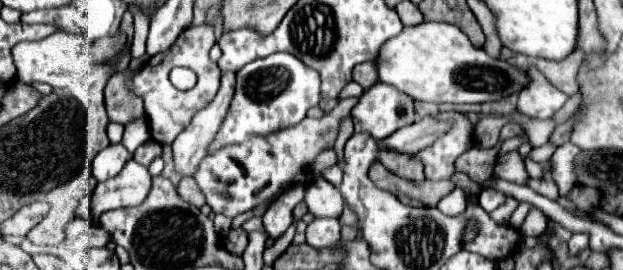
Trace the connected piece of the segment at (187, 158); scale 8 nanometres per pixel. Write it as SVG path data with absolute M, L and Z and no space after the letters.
M225 72L221 76L221 88L215 100L207 108L203 108L203 112L197 112L189 128L185 128L171 144L175 172L179 172L181 176L195 176L199 162L205 156L207 144L213 140L215 132L219 130L219 124L223 122L223 116L227 114L233 90L235 74Z

